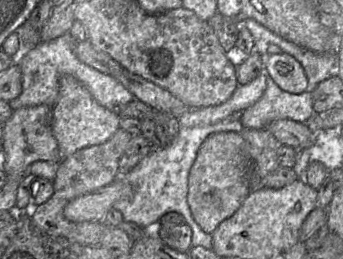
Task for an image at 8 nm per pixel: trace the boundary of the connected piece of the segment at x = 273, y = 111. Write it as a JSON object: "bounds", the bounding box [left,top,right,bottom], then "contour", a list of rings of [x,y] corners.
{"bounds":[240,54,315,129],"contour":[[[268,54],[263,56],[266,90],[256,103],[243,111],[240,119],[242,126],[244,129],[262,129],[279,119],[310,123],[315,115],[311,94],[308,92],[292,94],[280,89],[265,68],[268,57]]]}

